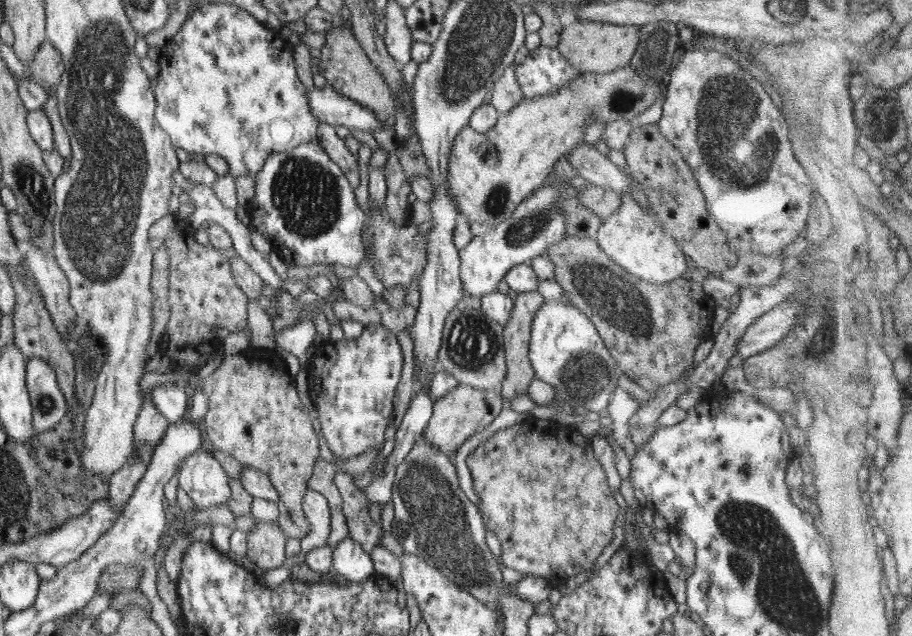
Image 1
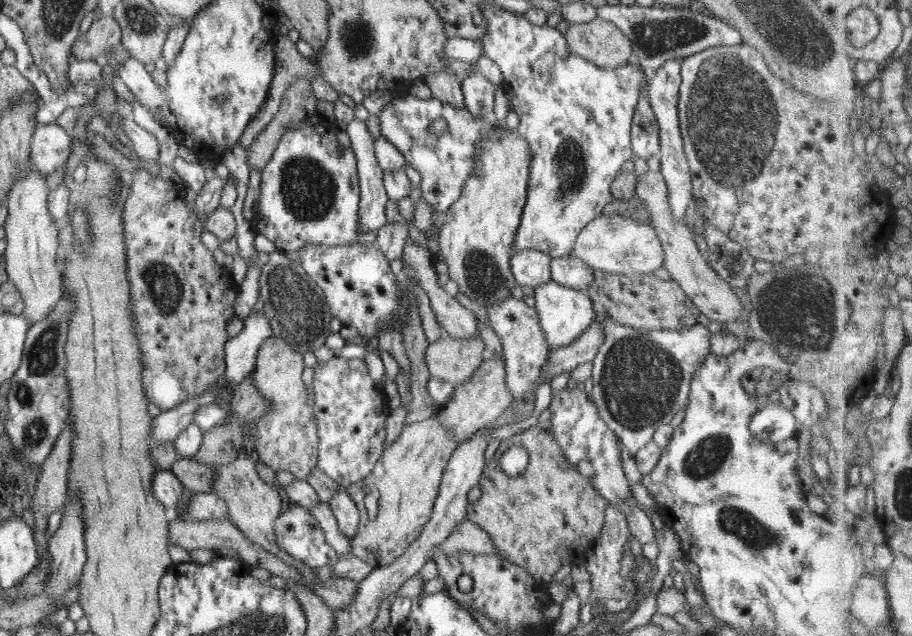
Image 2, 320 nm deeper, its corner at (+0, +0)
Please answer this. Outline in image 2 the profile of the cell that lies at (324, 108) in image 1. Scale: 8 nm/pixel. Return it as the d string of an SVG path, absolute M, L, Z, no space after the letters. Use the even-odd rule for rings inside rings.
M413 94L392 99L378 116L381 135L386 137L386 142L390 142L404 155L409 166L420 173L421 197L434 212L446 212L460 198L463 186L475 167L476 143L489 136L493 125L500 123L486 123L475 117L466 106L458 108L434 97L420 99ZM436 118L443 118L448 124L448 130L442 135L431 135L428 131L428 126Z

